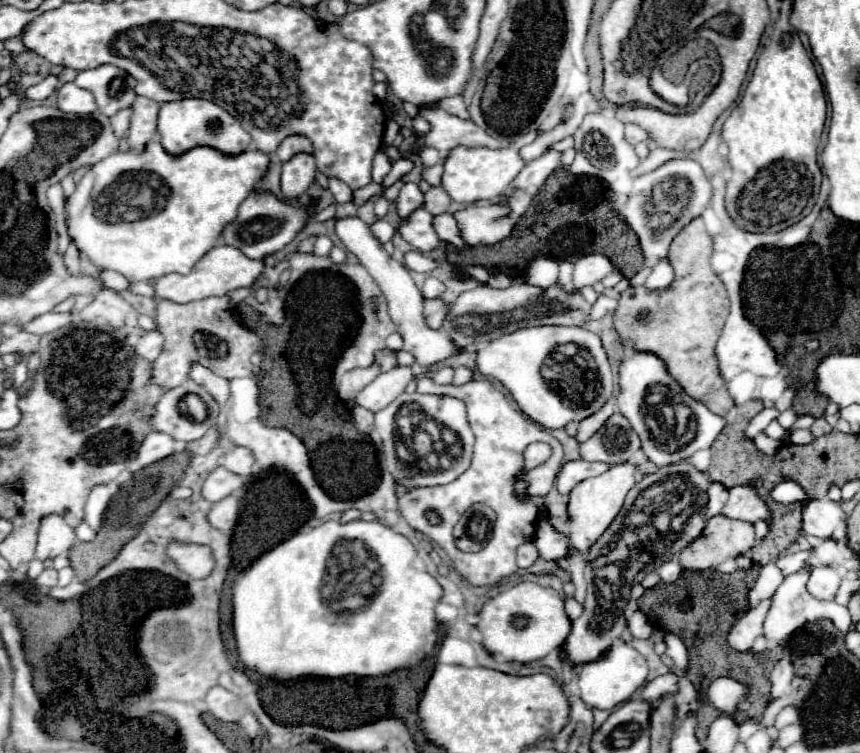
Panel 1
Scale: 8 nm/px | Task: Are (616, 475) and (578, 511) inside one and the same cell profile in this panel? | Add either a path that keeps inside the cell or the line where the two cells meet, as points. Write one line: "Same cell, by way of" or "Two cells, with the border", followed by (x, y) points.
Same cell, by way of (597, 490)

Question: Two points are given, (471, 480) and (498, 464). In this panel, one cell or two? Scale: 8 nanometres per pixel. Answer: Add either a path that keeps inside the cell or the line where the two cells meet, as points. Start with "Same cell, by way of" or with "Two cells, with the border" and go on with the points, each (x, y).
Same cell, by way of (485, 479)

